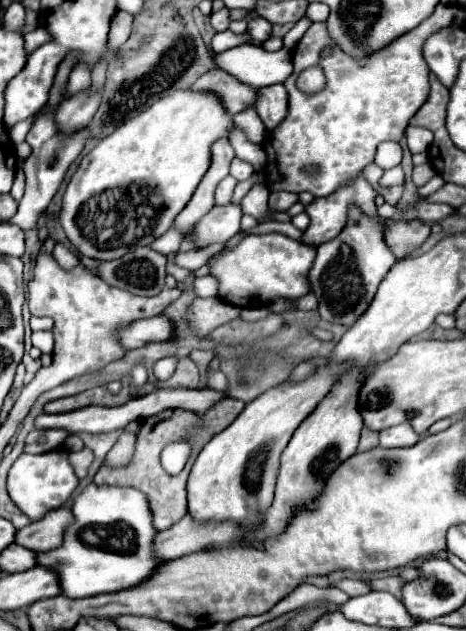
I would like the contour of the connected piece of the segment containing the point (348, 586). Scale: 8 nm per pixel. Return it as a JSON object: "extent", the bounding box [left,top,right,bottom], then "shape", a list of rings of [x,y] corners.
{"extent":[337,579,371,597],"shape":[[[343,579],[337,583],[339,589],[343,589],[349,597],[357,597],[357,595],[365,595],[371,591],[371,583],[363,581],[363,579]]]}

